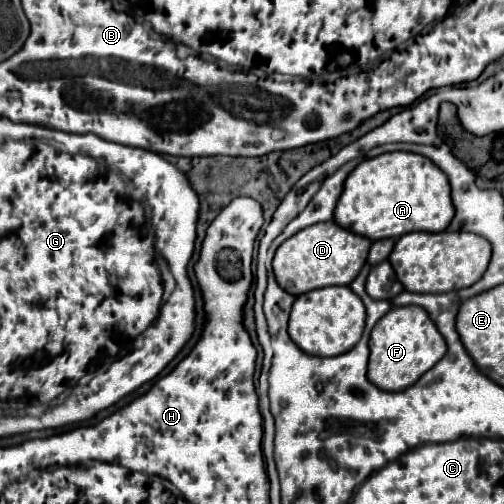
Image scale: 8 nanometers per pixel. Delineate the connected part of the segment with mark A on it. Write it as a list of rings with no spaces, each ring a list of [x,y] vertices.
[[[407,151],[383,153],[373,159],[365,159],[361,165],[357,165],[355,171],[351,171],[351,175],[347,177],[335,209],[335,221],[339,223],[339,227],[355,231],[357,235],[365,235],[371,241],[379,241],[387,237],[397,239],[411,231],[443,231],[449,227],[453,215],[455,215],[455,207],[451,201],[451,185],[447,175],[423,155],[407,153]]]

